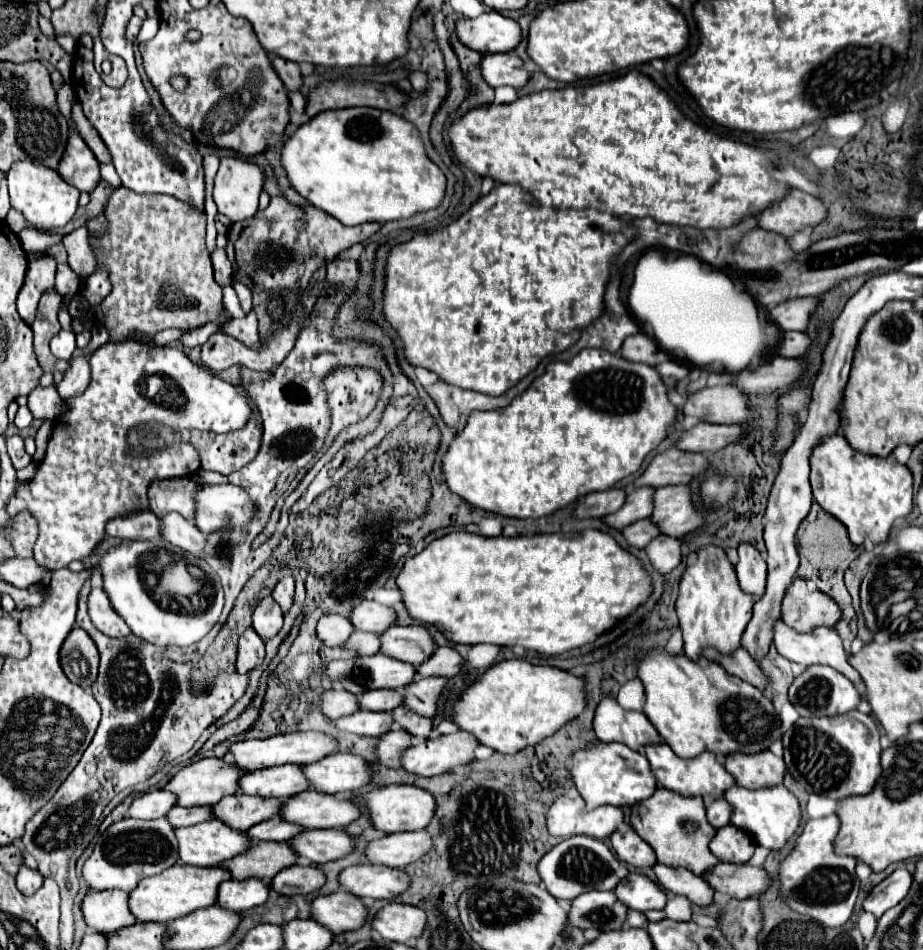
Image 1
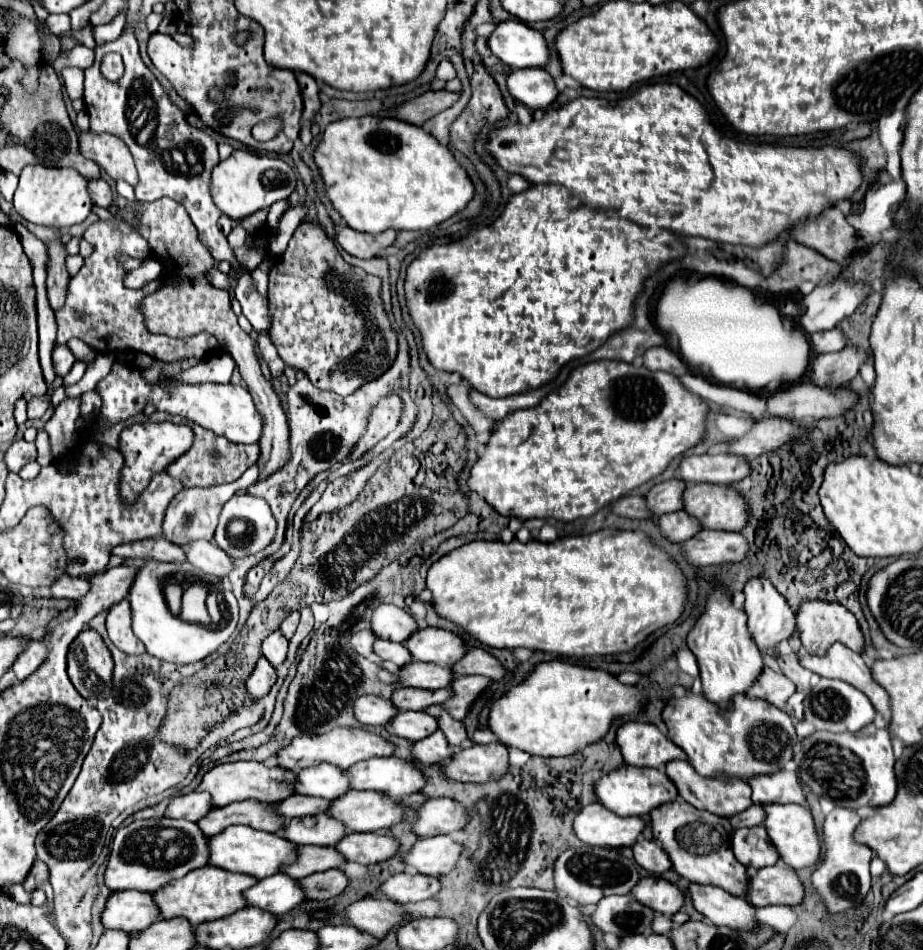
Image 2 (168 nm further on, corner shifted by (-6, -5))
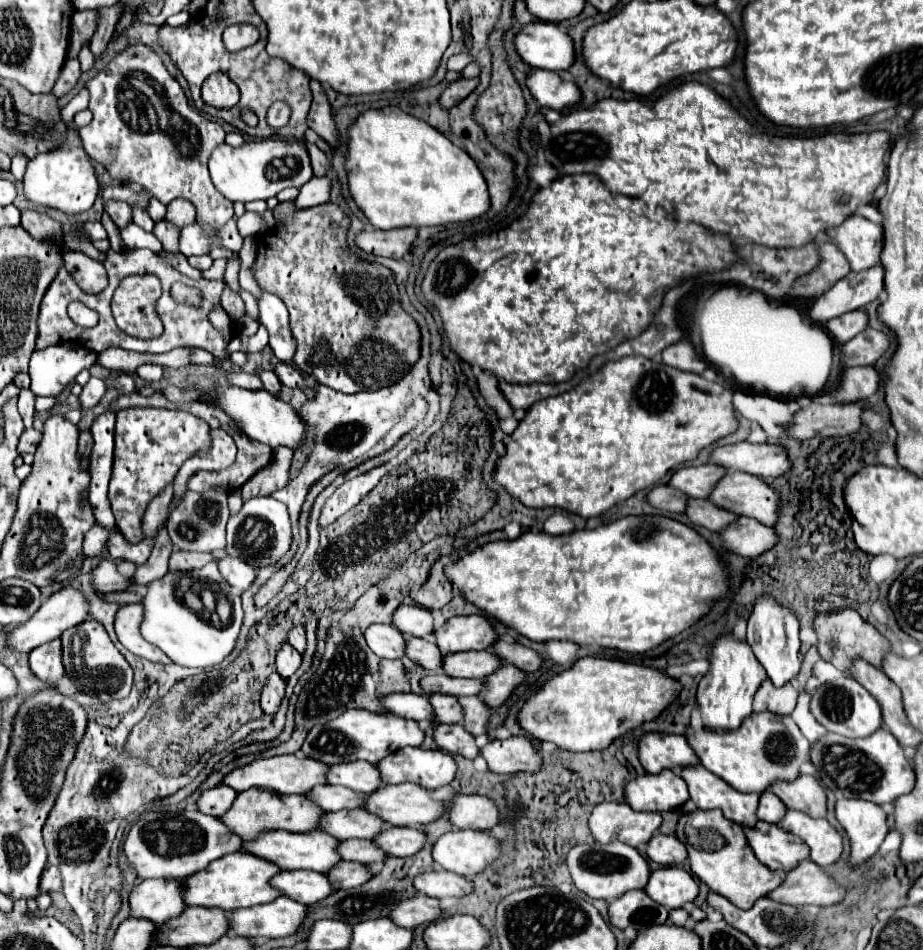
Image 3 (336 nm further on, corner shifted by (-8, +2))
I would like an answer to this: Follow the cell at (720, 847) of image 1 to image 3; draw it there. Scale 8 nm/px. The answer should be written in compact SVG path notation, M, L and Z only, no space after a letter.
M757 822L757 828L745 828L745 834L755 856L771 870L791 872L797 868L799 860L809 858L809 848L801 838L773 824Z

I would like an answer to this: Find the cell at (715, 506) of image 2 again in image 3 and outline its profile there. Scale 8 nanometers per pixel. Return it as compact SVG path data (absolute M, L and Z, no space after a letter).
M729 472L723 476L709 500L739 516L755 518L765 526L775 526L779 520L777 492L765 480L745 472Z

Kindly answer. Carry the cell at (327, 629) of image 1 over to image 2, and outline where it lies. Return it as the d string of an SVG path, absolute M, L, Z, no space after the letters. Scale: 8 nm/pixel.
M371 629L357 631L357 633L351 635L351 639L349 639L351 647L353 647L359 655L365 655L365 657L369 657L369 655L373 653L373 641L375 641L375 635L371 633Z

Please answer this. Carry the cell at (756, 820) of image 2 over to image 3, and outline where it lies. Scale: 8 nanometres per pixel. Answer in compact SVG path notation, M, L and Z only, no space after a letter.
M765 792L761 794L761 800L759 800L759 820L763 822L769 822L769 824L779 824L781 822L781 816L785 816L785 810L787 806L773 794L773 792Z

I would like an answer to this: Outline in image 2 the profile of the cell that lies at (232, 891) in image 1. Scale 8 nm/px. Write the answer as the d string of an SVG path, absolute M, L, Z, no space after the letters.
M283 873L259 879L245 891L245 901L251 907L265 909L267 913L287 913L305 899L299 883Z

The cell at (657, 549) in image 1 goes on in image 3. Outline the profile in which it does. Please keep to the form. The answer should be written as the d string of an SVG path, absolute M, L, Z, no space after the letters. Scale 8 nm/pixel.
M741 516L737 522L727 526L721 532L721 538L731 552L749 558L765 554L779 542L775 528L769 528L759 520L751 520L747 516Z

